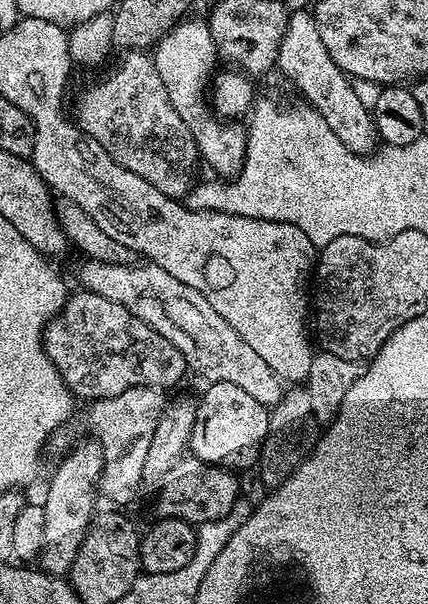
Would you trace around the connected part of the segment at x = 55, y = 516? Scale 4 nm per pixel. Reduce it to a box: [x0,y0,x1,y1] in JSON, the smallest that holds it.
[37,438,103,578]

